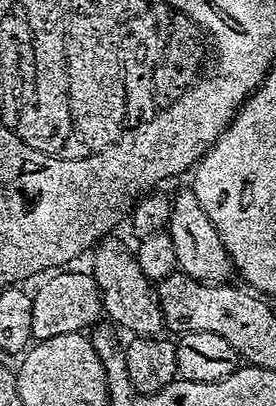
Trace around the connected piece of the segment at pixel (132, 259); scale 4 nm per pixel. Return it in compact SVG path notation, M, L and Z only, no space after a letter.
M109 234L97 239L96 245L93 247L94 255L91 256L90 267L88 267L90 277L102 291L105 317L119 327L122 325L124 329L132 330L130 332L138 336L161 335L164 330L162 310L151 295L150 298L146 295L149 290L151 293L152 284L149 279L146 279L140 268L137 253L124 239Z

